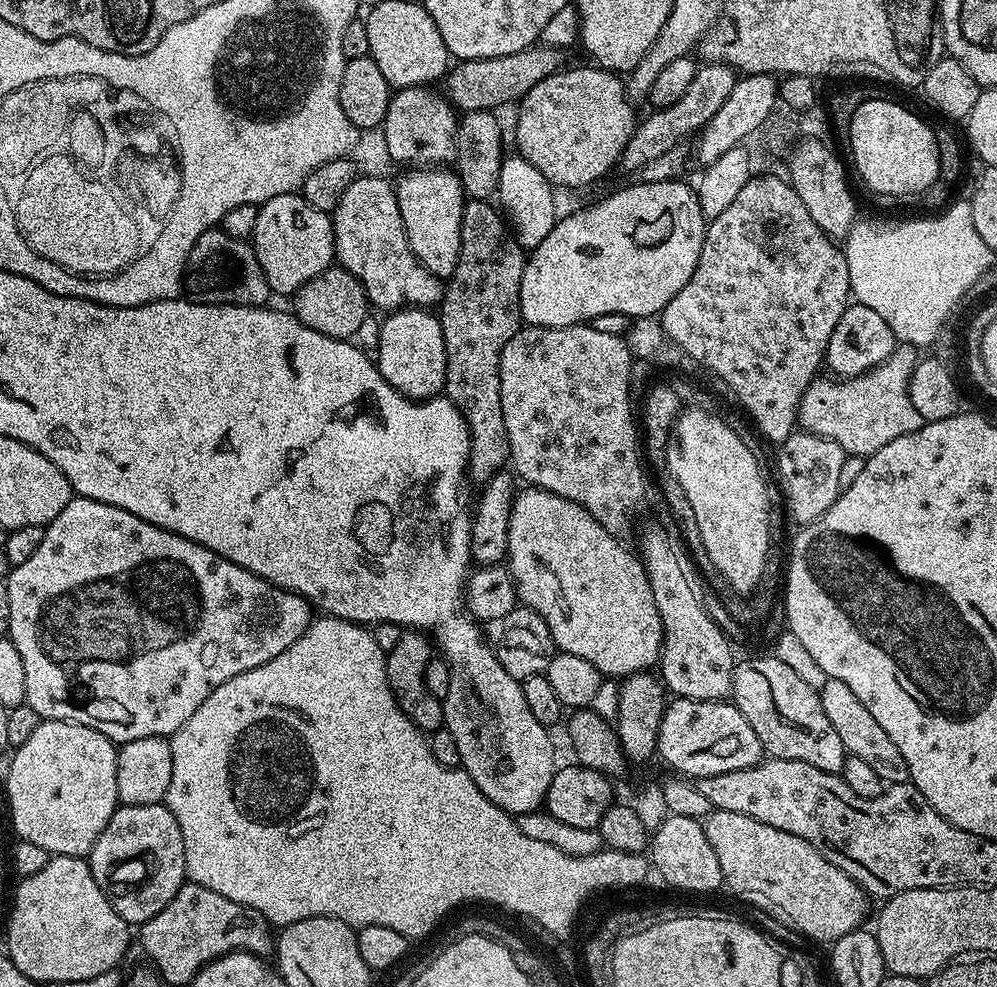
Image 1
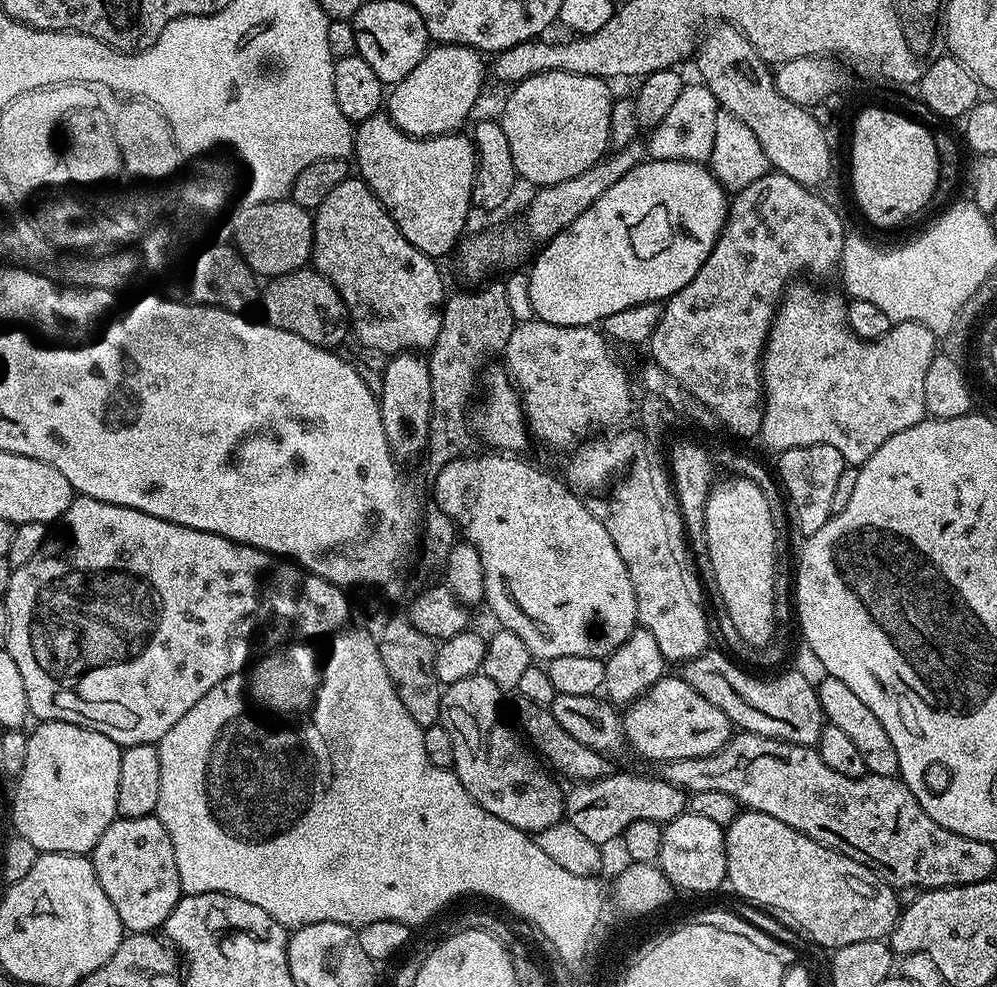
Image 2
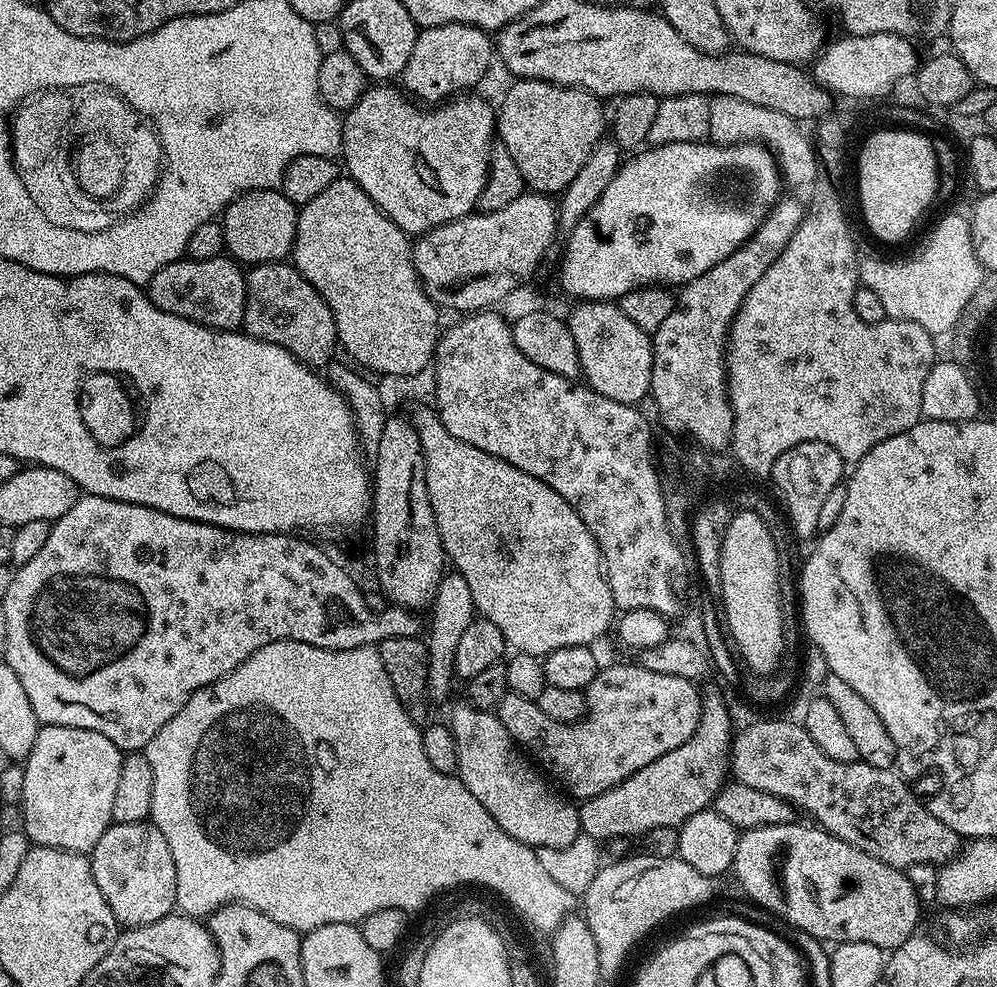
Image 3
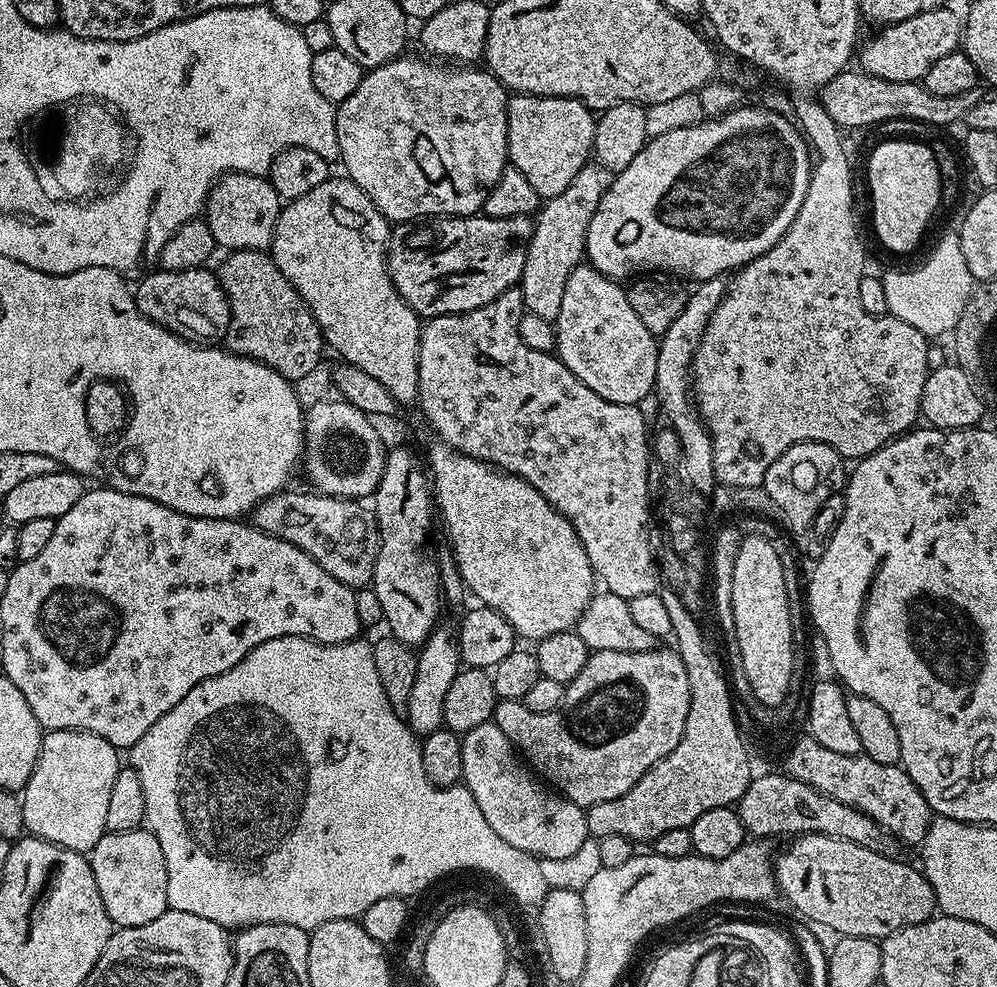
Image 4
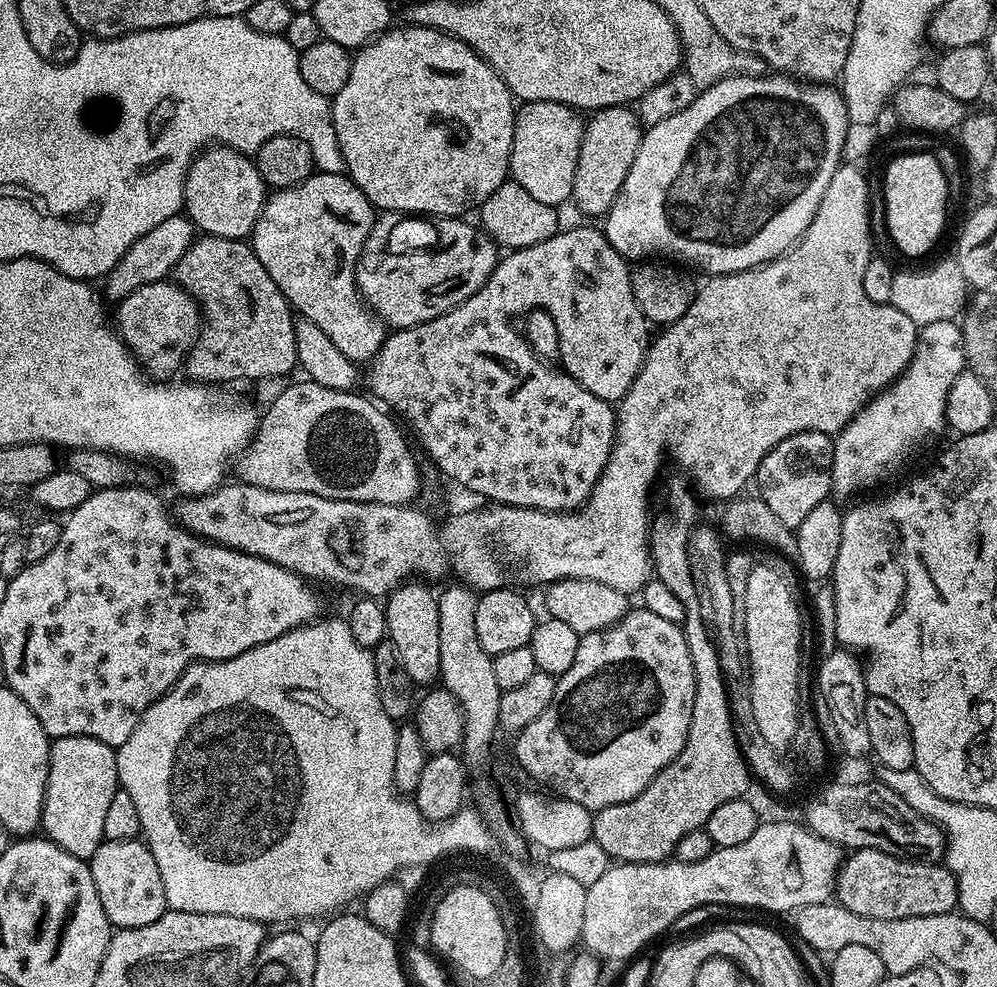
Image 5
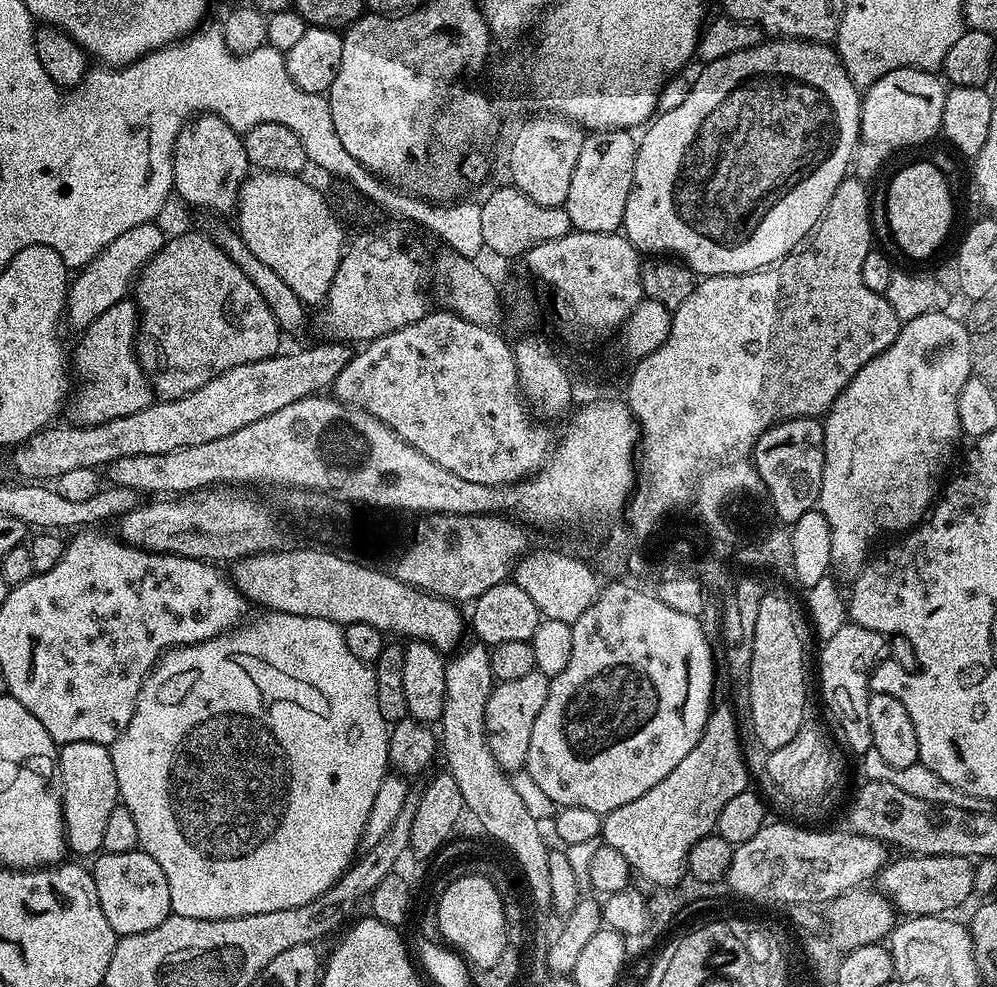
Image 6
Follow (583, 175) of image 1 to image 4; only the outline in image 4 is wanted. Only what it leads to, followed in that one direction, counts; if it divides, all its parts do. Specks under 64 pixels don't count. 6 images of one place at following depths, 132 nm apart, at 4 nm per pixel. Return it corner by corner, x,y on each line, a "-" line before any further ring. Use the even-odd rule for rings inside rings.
509,95
508,159
511,167
517,168
544,200
562,194
574,174
578,174
593,155
596,121
593,109
580,100
565,96

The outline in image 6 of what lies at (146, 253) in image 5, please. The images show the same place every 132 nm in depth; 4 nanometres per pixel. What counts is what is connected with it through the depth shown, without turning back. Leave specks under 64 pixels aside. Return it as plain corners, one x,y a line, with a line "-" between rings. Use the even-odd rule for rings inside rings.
156,222
134,226
134,230
126,230
126,234
118,234
114,242
110,242
99,252
89,264
85,264
71,277
68,285
68,302
66,305
66,324
77,330
89,328
98,318
98,314
106,314
110,306
129,295
134,281
145,269
145,264
162,250
166,237

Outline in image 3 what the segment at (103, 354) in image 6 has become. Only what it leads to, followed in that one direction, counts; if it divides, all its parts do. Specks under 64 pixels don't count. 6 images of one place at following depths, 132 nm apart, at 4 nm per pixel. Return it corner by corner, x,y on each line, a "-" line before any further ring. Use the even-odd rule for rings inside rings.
227,254
205,260
175,260
170,266
162,266
146,285
147,294
158,310
222,332
231,332
243,325
247,289
245,269

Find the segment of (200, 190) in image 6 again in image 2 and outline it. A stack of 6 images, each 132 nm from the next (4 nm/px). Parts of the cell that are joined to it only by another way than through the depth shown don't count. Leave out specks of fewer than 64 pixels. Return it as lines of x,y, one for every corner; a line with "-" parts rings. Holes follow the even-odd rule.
290,198
244,204
231,217
234,226
234,247
257,277
271,278
290,274
305,267
312,259
313,213
298,206

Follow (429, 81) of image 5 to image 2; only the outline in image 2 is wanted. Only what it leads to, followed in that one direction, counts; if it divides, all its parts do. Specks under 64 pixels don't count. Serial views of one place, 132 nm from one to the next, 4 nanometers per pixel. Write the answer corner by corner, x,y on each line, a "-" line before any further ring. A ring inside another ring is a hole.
387,114
361,120
354,128
354,168
360,171
357,172
359,179
370,186
378,202
382,202
390,218
394,218
394,226
402,230
406,242
433,258
441,258
459,245
466,232
464,223
468,220
468,211
474,208
472,187
476,177
476,146
471,135
462,135
454,131
442,136
412,136
401,130

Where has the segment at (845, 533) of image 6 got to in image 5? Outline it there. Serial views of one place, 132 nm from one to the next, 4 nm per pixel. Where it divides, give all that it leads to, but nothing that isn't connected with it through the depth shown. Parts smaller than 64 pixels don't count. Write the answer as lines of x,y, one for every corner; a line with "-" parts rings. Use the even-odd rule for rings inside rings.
956,320
930,322
916,333
914,354
903,375
875,396
846,427
835,433
832,446
832,490
838,497
852,496
875,486
879,480
892,476
927,440
945,431
946,398
954,378
966,371
964,362
964,334

